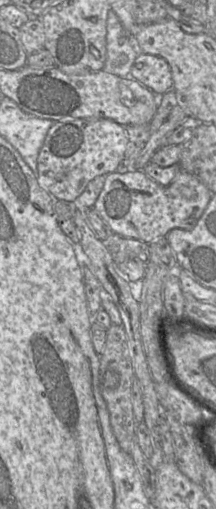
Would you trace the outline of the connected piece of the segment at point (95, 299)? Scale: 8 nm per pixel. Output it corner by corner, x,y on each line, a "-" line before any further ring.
73,243
78,262
83,271
86,301
91,318
98,312
105,311
114,325
122,325
122,318
111,296
105,291
100,281
91,272
91,263
79,243

